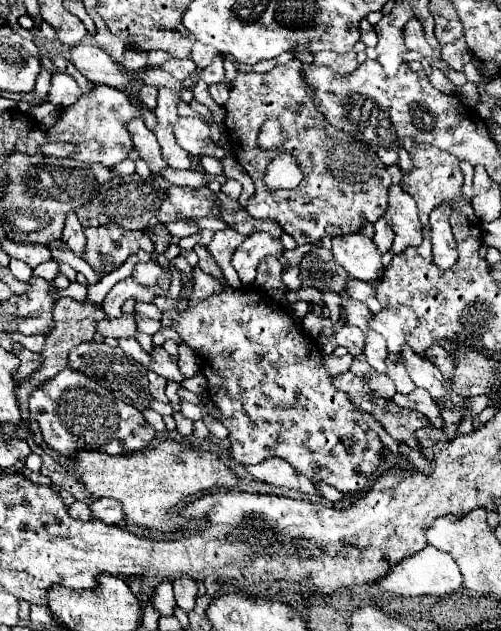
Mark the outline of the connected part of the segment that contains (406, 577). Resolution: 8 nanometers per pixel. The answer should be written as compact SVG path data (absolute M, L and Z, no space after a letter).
M426 546L424 550L416 552L410 558L404 558L402 562L398 562L398 566L394 566L380 582L378 586L382 590L400 594L400 596L420 596L420 594L434 594L434 596L444 596L444 594L452 594L456 590L462 588L462 574L458 570L458 564L454 562L454 558L448 552L442 552L434 546Z

